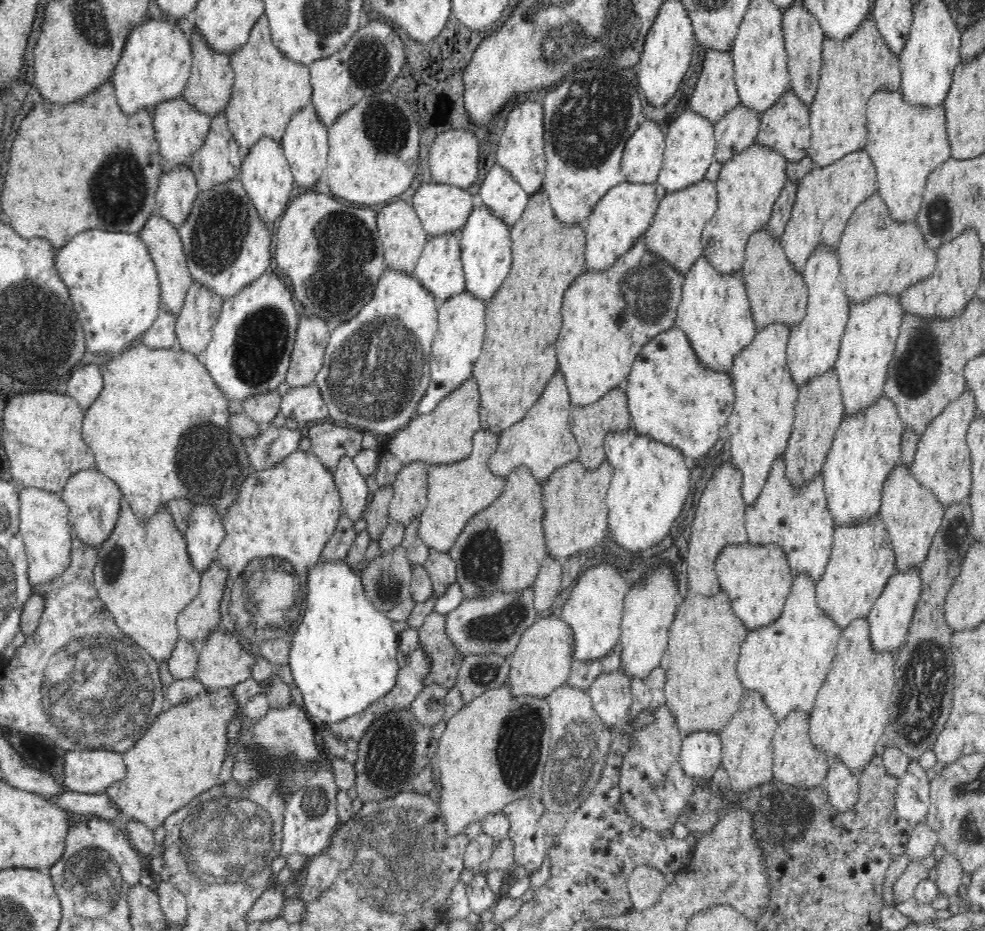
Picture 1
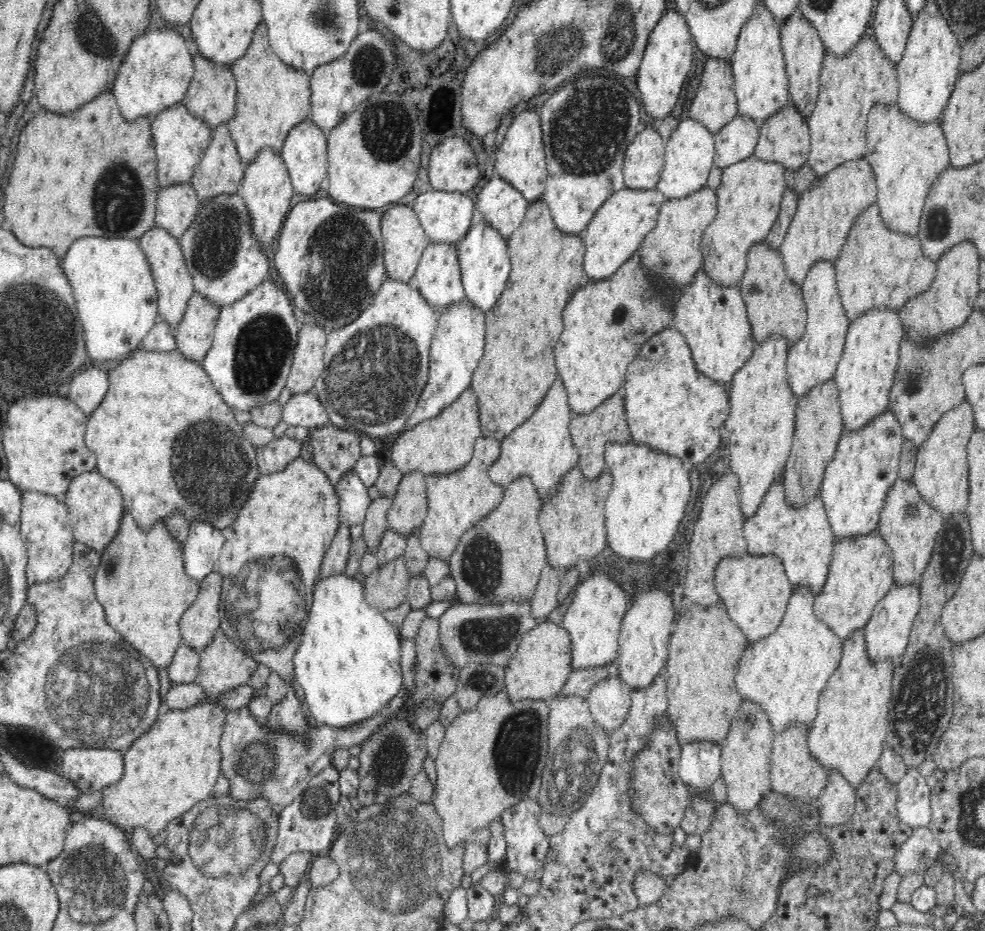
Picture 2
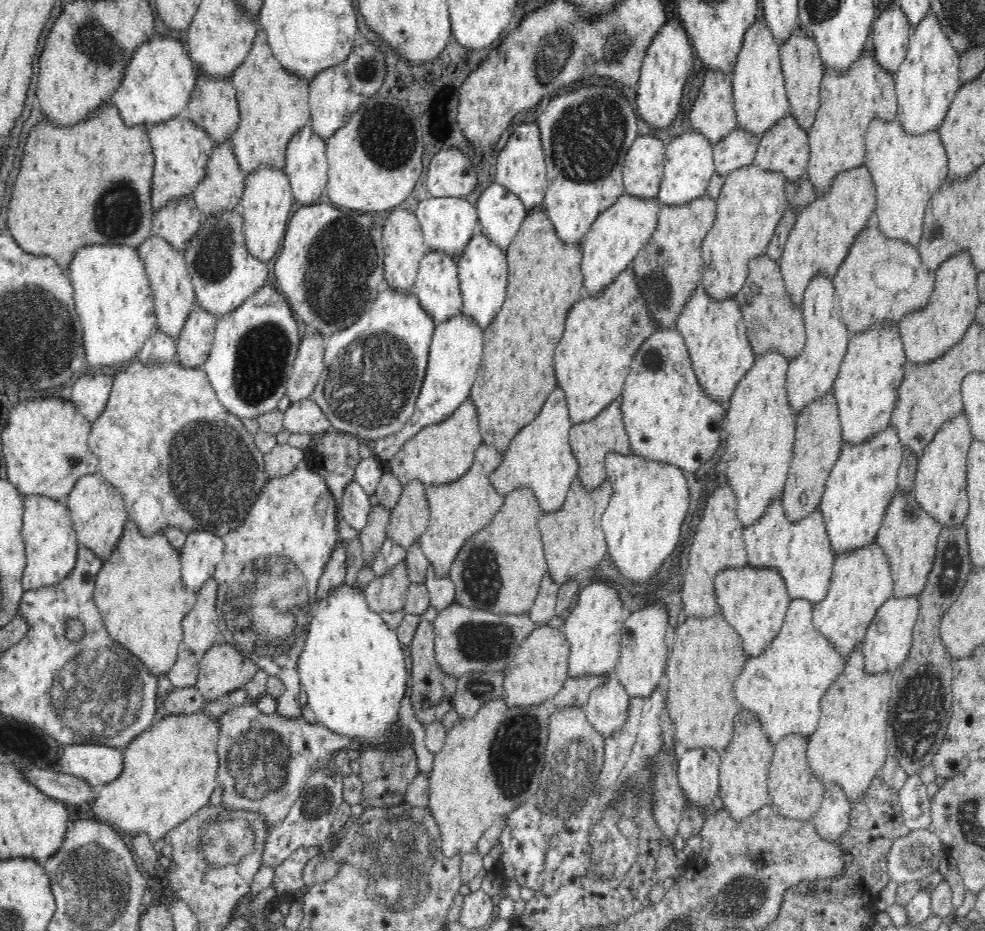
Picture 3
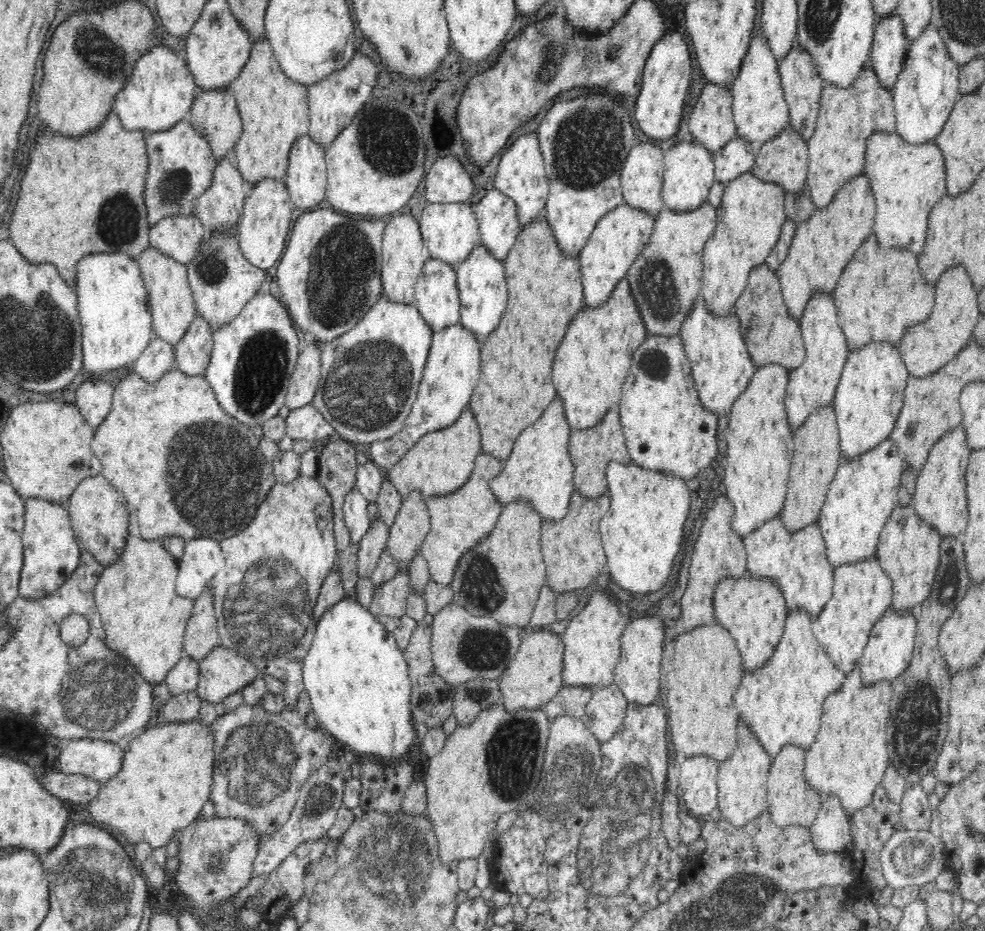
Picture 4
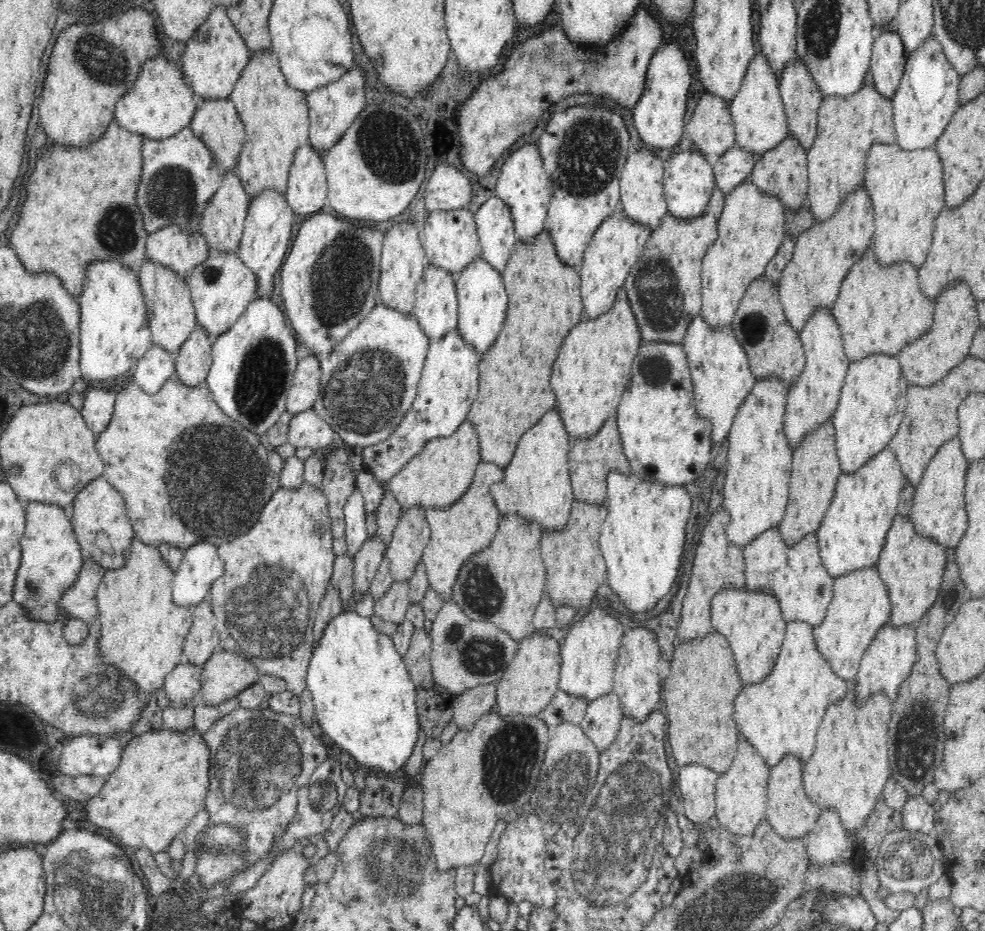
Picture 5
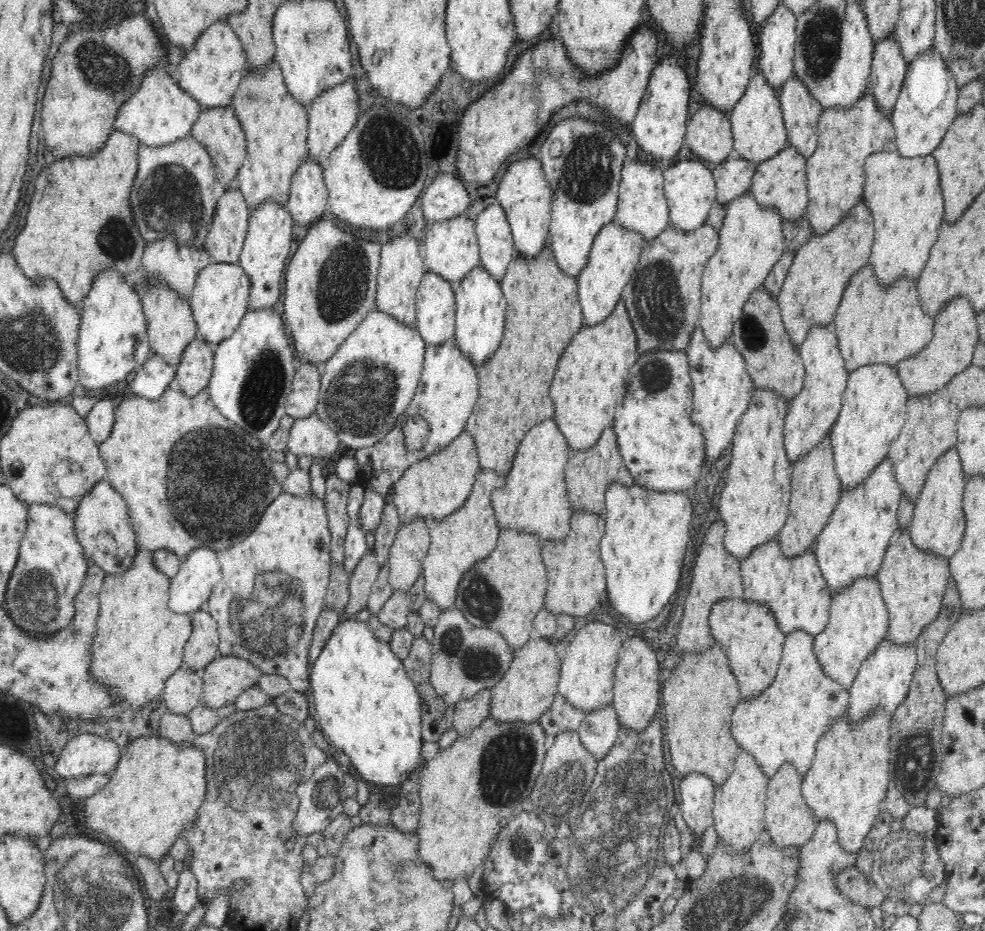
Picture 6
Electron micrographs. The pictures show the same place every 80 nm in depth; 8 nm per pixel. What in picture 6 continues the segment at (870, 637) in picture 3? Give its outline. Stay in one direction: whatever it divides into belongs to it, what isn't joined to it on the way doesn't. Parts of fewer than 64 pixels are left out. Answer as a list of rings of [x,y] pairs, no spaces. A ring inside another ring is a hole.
[[[888,636],[888,640],[882,640],[858,670],[853,686],[850,688],[850,702],[847,714],[850,721],[856,723],[868,714],[872,714],[877,708],[882,708],[888,715],[893,716],[902,700],[906,699],[911,688],[912,678],[917,666],[916,642],[910,644],[894,644]]]

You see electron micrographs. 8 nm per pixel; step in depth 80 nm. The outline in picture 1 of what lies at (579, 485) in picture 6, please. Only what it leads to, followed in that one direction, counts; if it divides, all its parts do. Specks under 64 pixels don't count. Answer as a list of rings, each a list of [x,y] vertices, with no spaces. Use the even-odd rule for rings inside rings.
[[[624,386],[612,388],[595,403],[586,406],[574,406],[569,420],[573,435],[579,444],[578,460],[588,470],[596,470],[605,458],[605,438],[608,432],[626,432],[632,427]]]

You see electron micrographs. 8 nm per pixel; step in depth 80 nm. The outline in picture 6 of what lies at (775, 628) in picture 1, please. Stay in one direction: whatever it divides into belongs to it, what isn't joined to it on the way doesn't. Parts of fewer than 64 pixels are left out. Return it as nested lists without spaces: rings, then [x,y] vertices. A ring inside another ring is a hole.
[[[803,630],[786,634],[784,656],[772,686],[752,702],[740,702],[732,716],[732,736],[760,764],[762,772],[772,778],[782,764],[794,764],[798,774],[810,770],[816,744],[830,724],[847,714],[848,692],[832,678],[824,676],[813,651],[813,636]]]

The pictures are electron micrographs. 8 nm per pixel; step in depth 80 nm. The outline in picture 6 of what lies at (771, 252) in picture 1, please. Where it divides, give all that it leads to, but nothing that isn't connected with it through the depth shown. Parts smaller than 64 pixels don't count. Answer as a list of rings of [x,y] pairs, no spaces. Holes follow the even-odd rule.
[[[762,286],[748,296],[740,318],[734,322],[730,338],[734,347],[744,357],[746,370],[755,390],[771,390],[781,394],[788,401],[800,394],[804,386],[805,368],[799,348],[792,343],[790,334],[784,328],[779,303],[765,288]]]

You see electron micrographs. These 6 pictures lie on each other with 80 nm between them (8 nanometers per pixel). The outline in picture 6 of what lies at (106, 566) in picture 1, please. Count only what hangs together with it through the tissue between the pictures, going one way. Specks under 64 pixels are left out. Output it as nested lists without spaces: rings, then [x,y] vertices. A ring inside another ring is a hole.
[[[138,548],[130,570],[122,574],[107,574],[99,592],[100,610],[97,618],[96,636],[92,643],[90,672],[104,685],[115,706],[140,709],[146,707],[163,693],[166,679],[178,668],[185,666],[184,646],[192,630],[188,614],[176,614],[169,610],[171,579],[152,562],[151,552]]]

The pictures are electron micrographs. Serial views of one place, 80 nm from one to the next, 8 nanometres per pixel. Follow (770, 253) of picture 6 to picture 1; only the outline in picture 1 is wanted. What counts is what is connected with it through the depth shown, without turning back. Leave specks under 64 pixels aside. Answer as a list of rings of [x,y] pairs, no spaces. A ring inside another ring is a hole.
[[[757,142],[722,163],[715,182],[717,210],[705,225],[702,242],[704,256],[718,273],[742,273],[748,240],[753,233],[762,231],[769,224],[776,198],[788,179],[787,164],[784,155]]]

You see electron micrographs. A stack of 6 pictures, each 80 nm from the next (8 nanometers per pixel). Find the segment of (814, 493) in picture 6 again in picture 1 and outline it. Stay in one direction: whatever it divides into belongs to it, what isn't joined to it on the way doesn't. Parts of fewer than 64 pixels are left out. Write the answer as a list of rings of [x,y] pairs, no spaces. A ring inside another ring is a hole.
[[[828,370],[822,376],[816,376],[799,387],[794,408],[794,422],[788,439],[788,448],[782,456],[786,465],[786,476],[792,487],[800,489],[818,474],[822,474],[823,464],[830,452],[835,432],[845,418],[845,408],[836,371]]]

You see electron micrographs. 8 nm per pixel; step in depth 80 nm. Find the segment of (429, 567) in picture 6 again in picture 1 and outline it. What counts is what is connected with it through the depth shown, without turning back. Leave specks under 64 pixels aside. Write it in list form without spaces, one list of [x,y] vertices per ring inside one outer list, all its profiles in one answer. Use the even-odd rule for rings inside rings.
[[[480,429],[473,436],[472,452],[468,458],[452,464],[427,465],[428,506],[418,518],[417,534],[429,549],[449,552],[468,521],[488,508],[504,491],[506,480],[494,474],[488,466],[488,460],[498,446],[498,439],[499,435]]]

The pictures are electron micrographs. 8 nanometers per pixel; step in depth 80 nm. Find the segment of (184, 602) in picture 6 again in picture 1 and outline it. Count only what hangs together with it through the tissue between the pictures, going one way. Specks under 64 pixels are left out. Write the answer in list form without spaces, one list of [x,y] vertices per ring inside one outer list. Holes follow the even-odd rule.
[[[211,502],[193,506],[184,535],[190,562],[202,574],[212,562],[218,560],[218,549],[226,536],[222,518]]]

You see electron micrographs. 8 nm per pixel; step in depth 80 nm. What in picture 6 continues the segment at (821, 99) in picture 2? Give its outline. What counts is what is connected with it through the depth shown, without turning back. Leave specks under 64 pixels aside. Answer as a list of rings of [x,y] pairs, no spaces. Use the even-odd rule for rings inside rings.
[[[864,94],[852,108],[830,108],[820,114],[818,144],[814,154],[807,158],[807,215],[814,235],[823,236],[842,223],[842,218],[863,200],[864,170],[867,156],[874,152],[897,150],[895,130],[890,116],[877,107],[872,94]]]

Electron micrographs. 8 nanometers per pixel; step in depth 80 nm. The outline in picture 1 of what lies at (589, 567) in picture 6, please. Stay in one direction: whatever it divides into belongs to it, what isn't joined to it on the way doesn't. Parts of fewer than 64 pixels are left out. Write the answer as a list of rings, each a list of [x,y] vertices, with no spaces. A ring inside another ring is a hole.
[[[578,459],[556,468],[548,481],[542,484],[543,493],[543,531],[547,542],[547,552],[553,558],[570,558],[574,554],[584,554],[587,550],[592,550],[596,546],[600,546],[600,542],[608,533],[608,509],[607,509],[607,493],[612,481],[613,466],[606,460],[596,468],[596,470],[588,470]]]

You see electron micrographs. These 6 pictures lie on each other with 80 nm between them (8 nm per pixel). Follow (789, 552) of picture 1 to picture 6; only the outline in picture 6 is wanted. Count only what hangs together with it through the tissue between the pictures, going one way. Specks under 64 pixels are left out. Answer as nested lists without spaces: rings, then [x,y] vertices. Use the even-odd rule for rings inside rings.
[[[778,539],[760,544],[741,562],[742,597],[765,604],[785,635],[794,630],[803,630],[814,637],[828,624],[832,598],[818,566],[817,556],[812,548],[794,558],[788,558],[784,556]]]

